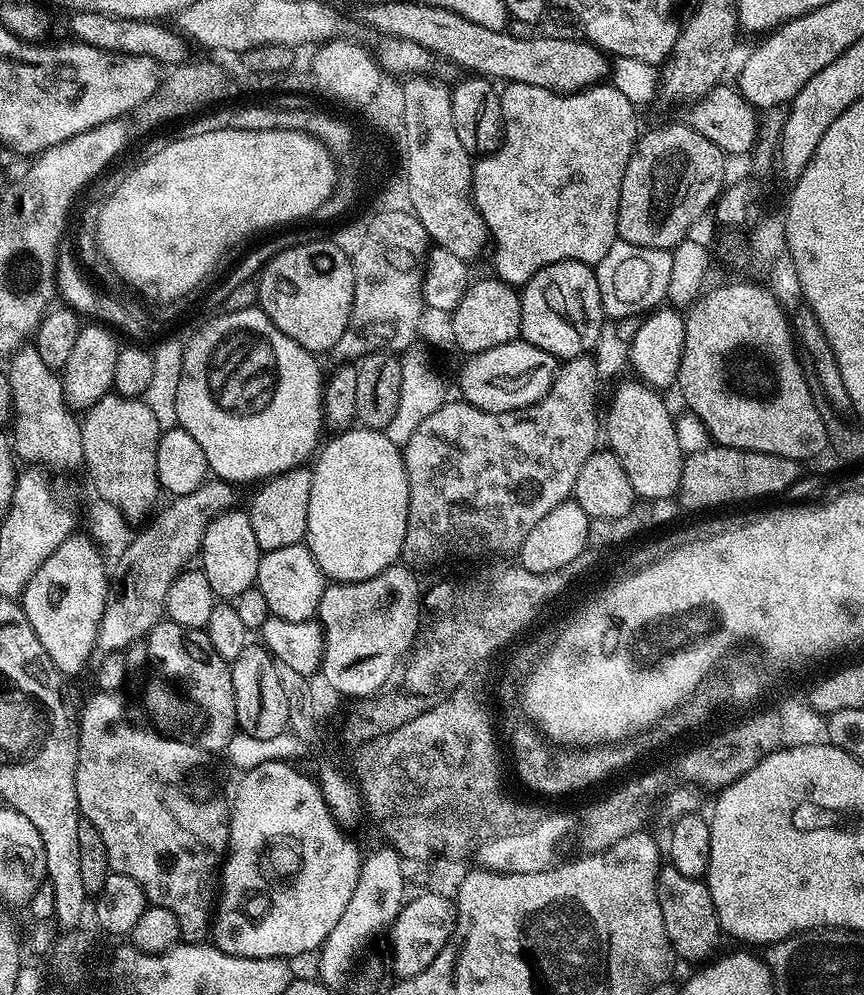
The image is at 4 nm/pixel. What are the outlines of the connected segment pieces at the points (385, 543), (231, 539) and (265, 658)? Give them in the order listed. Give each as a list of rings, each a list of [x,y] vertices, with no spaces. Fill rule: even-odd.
[[[353,426],[347,431],[337,431],[333,440],[319,449],[312,468],[312,485],[310,486],[310,514],[308,515],[308,534],[306,543],[308,549],[314,554],[318,566],[323,570],[325,577],[332,582],[354,582],[374,578],[382,570],[397,563],[401,559],[404,550],[404,539],[406,538],[406,518],[408,517],[408,503],[410,502],[410,490],[406,478],[406,466],[404,465],[404,454],[401,445],[390,442],[387,431],[363,426]]]
[[[236,511],[221,512],[219,516],[212,518],[206,526],[198,553],[198,564],[206,574],[206,582],[210,582],[210,590],[224,602],[235,601],[242,590],[255,585],[258,562],[262,555],[247,511]]]
[[[249,643],[248,647],[242,650],[242,654],[238,654],[238,658],[231,661],[230,667],[239,731],[264,739],[289,731],[289,720],[292,719],[294,708],[293,705],[288,705],[288,692],[280,681],[281,669],[277,661],[273,660],[271,652],[259,643]]]

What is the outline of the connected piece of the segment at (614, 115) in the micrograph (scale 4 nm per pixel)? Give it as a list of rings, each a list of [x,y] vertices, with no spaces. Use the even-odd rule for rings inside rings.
[[[601,82],[583,92],[551,92],[542,86],[529,84],[507,85],[508,89],[500,92],[500,119],[502,121],[502,139],[500,147],[494,152],[481,155],[472,165],[472,203],[488,227],[491,243],[496,244],[496,253],[492,256],[492,264],[496,267],[495,275],[513,286],[523,286],[538,270],[563,260],[573,260],[579,264],[594,266],[606,258],[610,246],[617,240],[616,223],[618,222],[618,202],[622,194],[622,178],[626,174],[626,166],[630,162],[632,152],[636,149],[638,131],[636,132],[636,114],[638,108],[633,105],[611,83]]]

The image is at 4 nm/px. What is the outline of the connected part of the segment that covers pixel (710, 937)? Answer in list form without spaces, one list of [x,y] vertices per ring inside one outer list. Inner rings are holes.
[[[671,864],[661,865],[659,876],[656,879],[659,906],[662,909],[662,918],[665,923],[667,937],[670,938],[673,953],[692,962],[701,963],[709,959],[715,950],[722,929],[714,910],[713,898],[710,897],[707,883],[699,877],[682,874]]]

